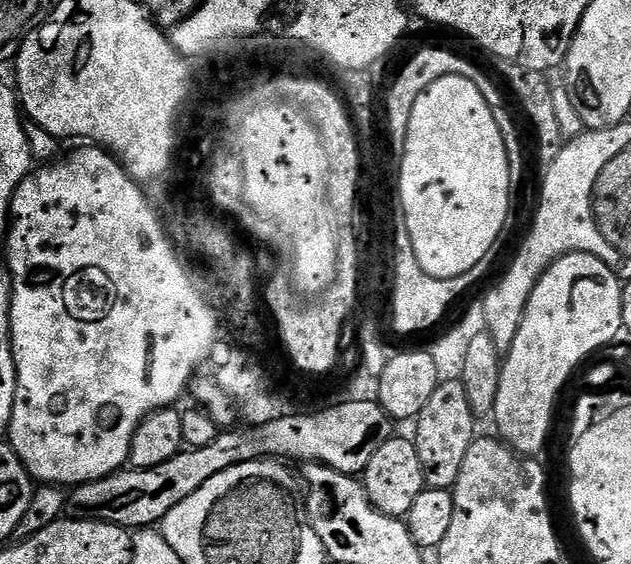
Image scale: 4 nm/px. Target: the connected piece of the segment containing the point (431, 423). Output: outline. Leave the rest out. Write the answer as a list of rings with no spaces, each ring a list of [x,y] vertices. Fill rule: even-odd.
[[[440,380],[433,395],[429,395],[429,403],[425,403],[425,407],[413,421],[413,440],[417,447],[417,459],[421,459],[423,483],[426,488],[454,490],[461,475],[461,463],[465,463],[469,447],[477,440],[475,421],[477,415],[469,407],[462,380]]]

